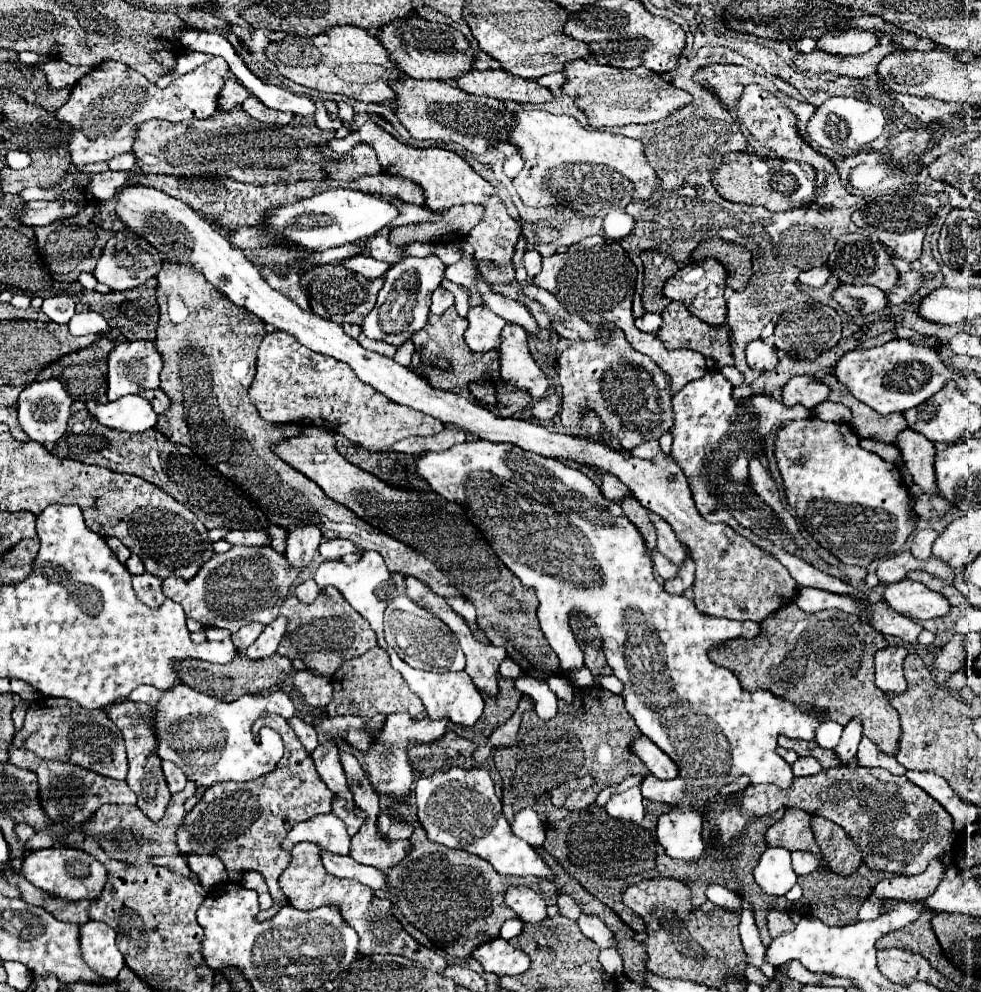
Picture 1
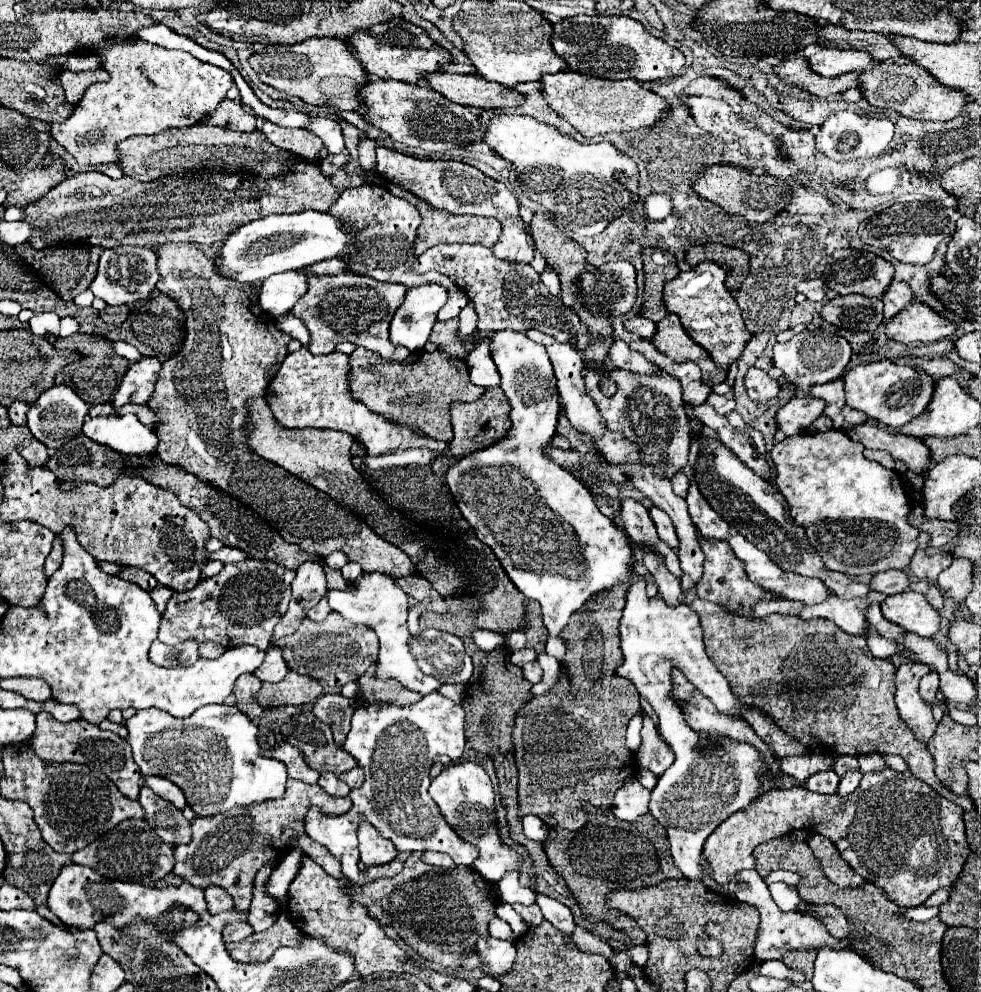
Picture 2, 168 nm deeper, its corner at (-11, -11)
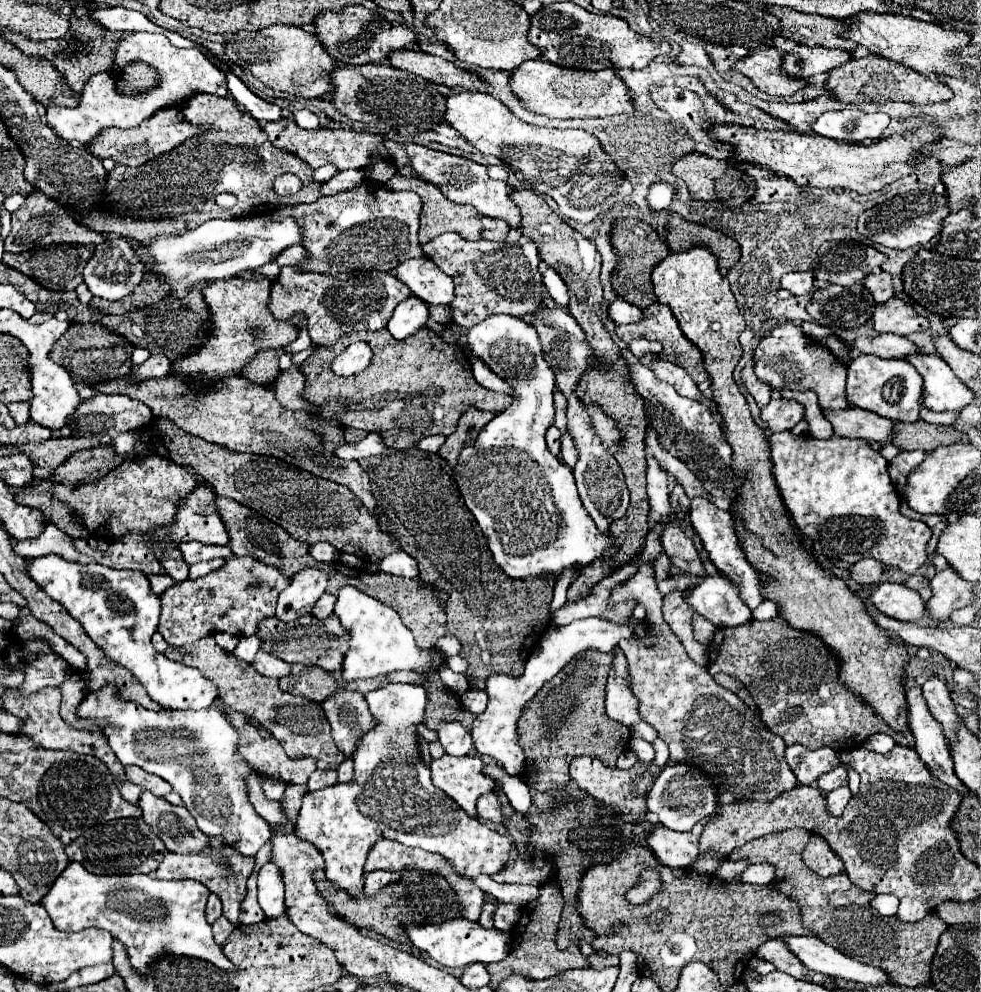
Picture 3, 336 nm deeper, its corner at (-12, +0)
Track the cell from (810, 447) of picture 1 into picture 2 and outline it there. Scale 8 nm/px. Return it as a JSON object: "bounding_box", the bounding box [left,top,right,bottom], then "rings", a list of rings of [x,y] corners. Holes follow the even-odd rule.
{"bounding_box":[772,430,918,576],"rings":[[[840,430],[796,434],[778,442],[772,452],[774,484],[786,496],[796,526],[802,526],[812,548],[830,570],[848,576],[908,568],[918,550],[918,530],[908,524],[910,498],[898,472],[864,458],[864,446]]]}

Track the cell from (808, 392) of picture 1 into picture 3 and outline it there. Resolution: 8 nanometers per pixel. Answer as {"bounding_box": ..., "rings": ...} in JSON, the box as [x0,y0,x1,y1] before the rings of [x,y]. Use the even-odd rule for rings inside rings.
{"bounding_box":[761,399,805,433],"rings":[[[771,399],[769,405],[763,407],[761,411],[761,419],[769,425],[769,429],[773,433],[791,429],[793,425],[797,425],[805,415],[805,407],[793,399]]]}

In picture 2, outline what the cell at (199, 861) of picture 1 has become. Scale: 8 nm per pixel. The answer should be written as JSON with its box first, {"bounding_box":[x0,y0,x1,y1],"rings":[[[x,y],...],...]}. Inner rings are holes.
{"bounding_box":[206,888,232,914],"rings":[[[206,888],[206,902],[208,902],[208,912],[218,914],[224,910],[232,910],[232,896],[224,892],[224,888]]]}

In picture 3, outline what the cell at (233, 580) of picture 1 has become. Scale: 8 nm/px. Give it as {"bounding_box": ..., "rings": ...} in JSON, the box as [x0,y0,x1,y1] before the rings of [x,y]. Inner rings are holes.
{"bounding_box":[159,557,289,645],"rings":[[[253,557],[227,559],[221,569],[201,579],[175,583],[161,595],[159,631],[169,645],[191,645],[213,633],[231,633],[235,637],[255,635],[259,623],[275,615],[277,597],[289,585],[277,567],[269,567]]]}

